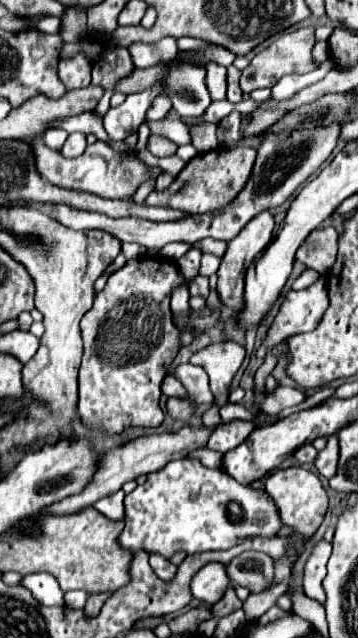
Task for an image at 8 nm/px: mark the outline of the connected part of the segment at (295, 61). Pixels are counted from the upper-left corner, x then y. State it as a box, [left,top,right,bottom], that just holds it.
[240,26,318,94]

